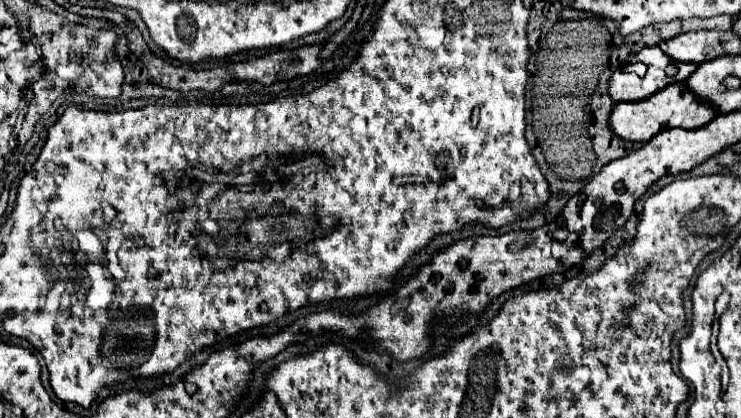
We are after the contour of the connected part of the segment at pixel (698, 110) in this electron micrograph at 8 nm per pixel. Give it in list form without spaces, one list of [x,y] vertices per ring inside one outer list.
[[[673,83],[647,99],[631,101],[631,103],[617,103],[611,113],[609,123],[611,123],[611,129],[621,139],[649,141],[653,135],[657,135],[659,131],[665,131],[665,129],[673,129],[673,127],[697,129],[701,125],[707,125],[717,115],[719,113],[713,113],[713,109],[709,109],[709,105],[701,105],[701,101],[697,101],[697,97],[693,97],[693,93],[689,93],[689,89],[685,89],[683,83]]]

